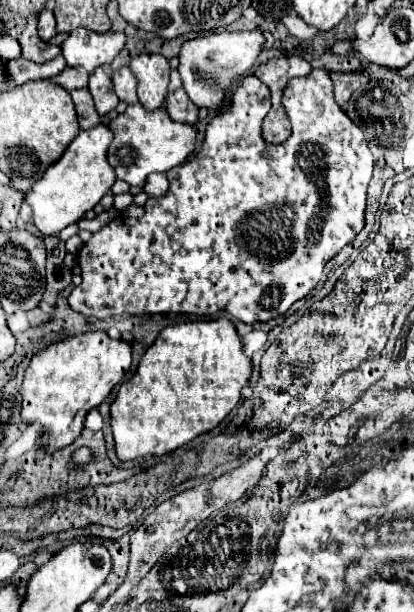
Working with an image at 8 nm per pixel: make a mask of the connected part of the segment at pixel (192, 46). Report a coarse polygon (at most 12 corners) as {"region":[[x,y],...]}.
{"region":[[260,30],[184,42],[182,86],[198,108],[220,108],[256,64]]}

